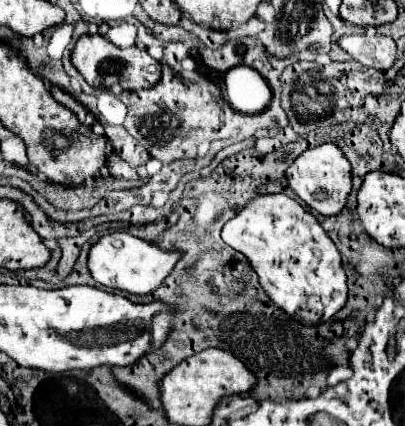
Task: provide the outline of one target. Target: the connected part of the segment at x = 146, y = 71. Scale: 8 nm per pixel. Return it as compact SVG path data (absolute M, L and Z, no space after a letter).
M99 34L81 36L75 42L75 48L71 52L71 62L81 72L81 76L87 80L87 84L91 84L91 86L111 88L113 84L121 84L123 90L135 92L135 90L151 88L161 80L161 62L151 58L147 50L139 50L137 46L117 48L115 44L111 44L107 38L103 38Z

